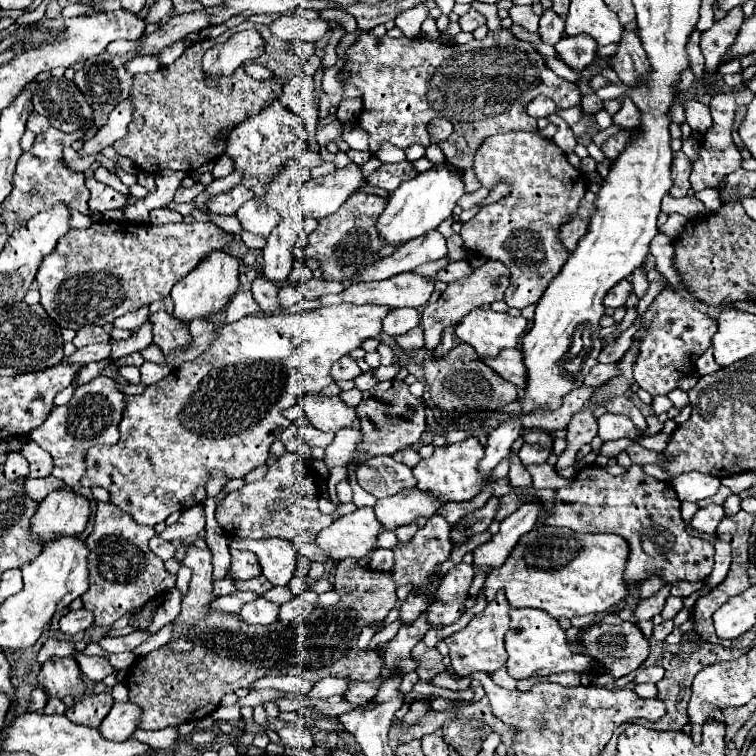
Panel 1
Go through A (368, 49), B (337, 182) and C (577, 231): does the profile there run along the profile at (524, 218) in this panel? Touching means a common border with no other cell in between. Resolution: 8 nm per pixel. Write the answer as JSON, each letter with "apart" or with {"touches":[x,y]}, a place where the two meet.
{"A":{"touches":[498,133]},"B":"apart","C":{"touches":[560,240]}}

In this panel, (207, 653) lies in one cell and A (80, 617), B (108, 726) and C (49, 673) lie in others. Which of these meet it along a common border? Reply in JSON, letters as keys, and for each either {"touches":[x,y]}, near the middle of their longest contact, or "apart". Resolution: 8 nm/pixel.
{"A":"apart","B":{"touches":[140,712]},"C":"apart"}

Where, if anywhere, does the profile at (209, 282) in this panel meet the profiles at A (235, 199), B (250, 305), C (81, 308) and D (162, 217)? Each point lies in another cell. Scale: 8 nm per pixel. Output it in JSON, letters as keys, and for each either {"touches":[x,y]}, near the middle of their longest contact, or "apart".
{"A":"apart","B":{"touches":[229,302]},"C":{"touches":[195,266]},"D":"apart"}

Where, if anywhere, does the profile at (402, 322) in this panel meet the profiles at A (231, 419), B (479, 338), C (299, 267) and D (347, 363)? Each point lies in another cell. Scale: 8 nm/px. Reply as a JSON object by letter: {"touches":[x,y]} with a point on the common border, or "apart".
{"A":{"touches":[382,318]},"B":"apart","C":"apart","D":"apart"}

